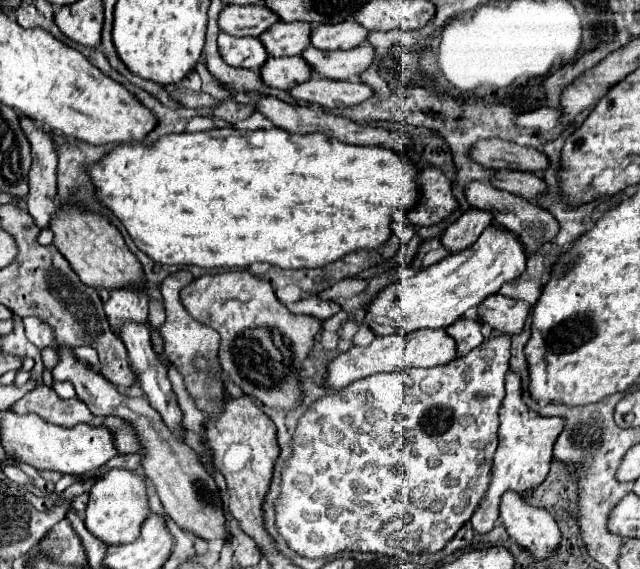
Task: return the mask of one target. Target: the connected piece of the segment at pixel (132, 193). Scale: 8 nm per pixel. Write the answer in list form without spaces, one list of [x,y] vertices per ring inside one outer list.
[[[212,128],[206,132],[182,132],[182,134],[168,134],[156,140],[152,146],[142,144],[122,144],[110,150],[100,158],[96,164],[88,164],[86,172],[90,182],[96,188],[96,198],[102,206],[106,206],[128,230],[134,244],[150,256],[154,262],[160,264],[176,264],[176,266],[200,266],[200,268],[246,268],[254,262],[268,262],[278,268],[322,268],[350,252],[362,248],[378,248],[382,246],[392,230],[392,212],[404,210],[408,212],[418,202],[418,170],[408,158],[408,154],[396,154],[386,148],[366,148],[366,146],[352,146],[340,144],[338,140],[328,140],[328,136],[312,134],[290,134],[282,128],[270,130],[236,130],[236,128]]]

